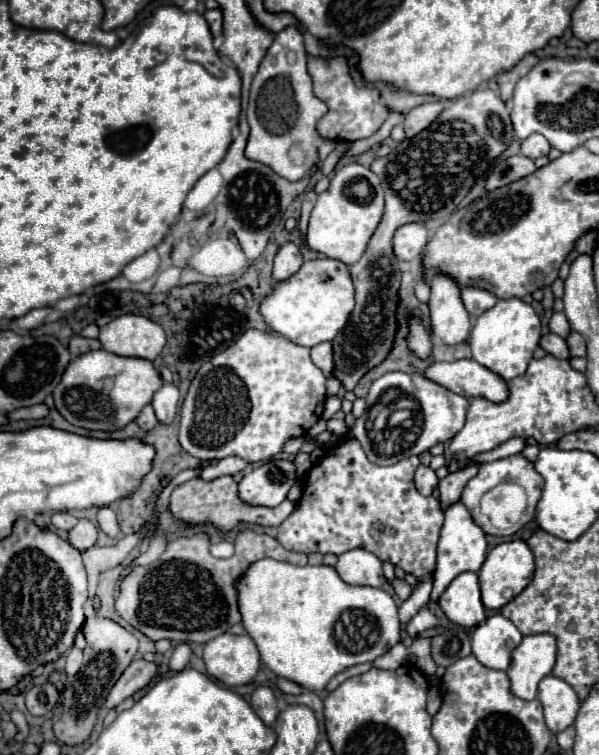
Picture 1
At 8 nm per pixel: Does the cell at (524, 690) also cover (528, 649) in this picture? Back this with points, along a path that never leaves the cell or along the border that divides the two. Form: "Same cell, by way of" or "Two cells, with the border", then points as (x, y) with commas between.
Same cell, by way of (527, 670)

